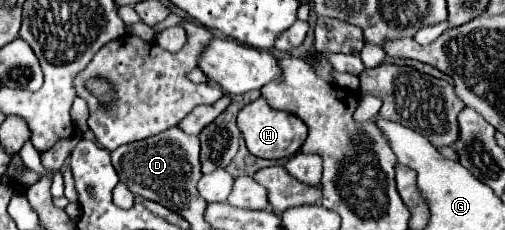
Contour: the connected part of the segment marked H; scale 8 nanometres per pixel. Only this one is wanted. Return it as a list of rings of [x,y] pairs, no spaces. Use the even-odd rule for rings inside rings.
[[[262,98],[246,104],[238,112],[238,128],[242,130],[242,136],[246,140],[250,154],[258,158],[270,158],[270,160],[294,156],[300,150],[300,146],[304,144],[306,134],[308,134],[308,128],[300,118],[296,118],[294,114],[270,108]]]

